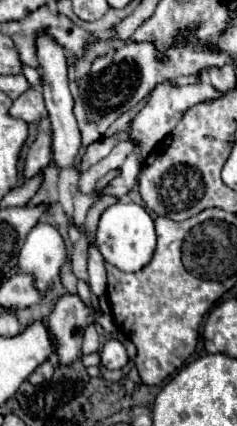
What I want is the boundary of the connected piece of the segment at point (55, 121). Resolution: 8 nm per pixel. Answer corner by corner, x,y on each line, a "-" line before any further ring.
37,32
35,40
35,50
37,50
37,60
39,60
39,70
41,70
41,86
43,86
43,96
45,96
45,106
49,112
51,120
51,130
53,130
53,160
59,168
73,168
73,162
79,156
81,150
81,134
73,116
73,96
69,90
69,78
67,78
67,60
65,60
65,50
45,32

